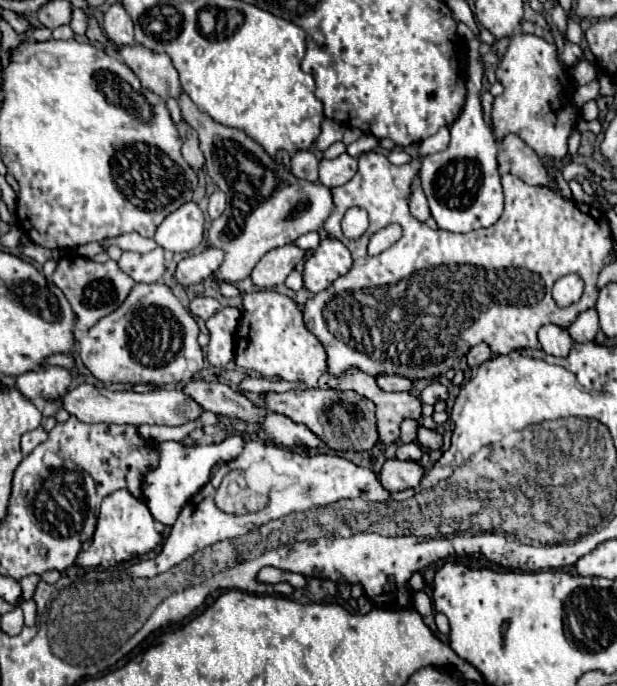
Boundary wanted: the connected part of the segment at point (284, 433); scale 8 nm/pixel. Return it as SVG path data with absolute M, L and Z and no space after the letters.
M267 410L263 416L263 422L257 424L257 438L265 444L275 444L275 446L307 446L307 448L317 448L323 446L321 440L303 424L295 424L287 416Z

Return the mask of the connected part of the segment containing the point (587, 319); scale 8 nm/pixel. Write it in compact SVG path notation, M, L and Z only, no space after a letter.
M587 310L583 314L577 316L577 320L567 328L569 336L575 340L575 342L593 342L595 340L595 334L599 332L599 320L597 320L597 312L595 310Z

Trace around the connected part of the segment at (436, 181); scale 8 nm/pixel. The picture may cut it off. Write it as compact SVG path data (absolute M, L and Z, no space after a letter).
M469 40L467 42L467 100L461 116L451 124L451 144L447 150L429 154L421 162L421 182L425 196L429 200L431 216L435 218L437 226L441 230L449 232L471 232L479 228L487 228L495 224L503 212L503 188L501 188L501 176L497 172L497 146L495 146L495 136L493 130L483 122L483 112L481 112L481 78L483 78L483 62L479 56L479 40Z

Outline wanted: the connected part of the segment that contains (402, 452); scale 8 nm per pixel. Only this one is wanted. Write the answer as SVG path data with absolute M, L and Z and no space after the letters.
M411 442L411 444L401 444L401 446L397 448L397 458L399 458L399 460L419 462L421 456L423 456L423 452L421 452L419 444L415 444L415 442Z

